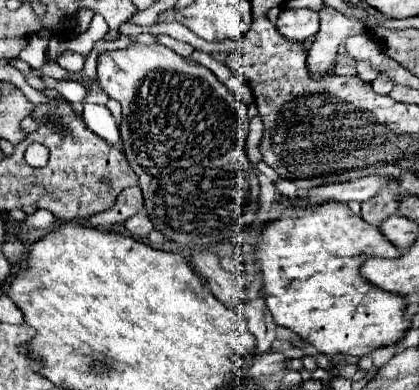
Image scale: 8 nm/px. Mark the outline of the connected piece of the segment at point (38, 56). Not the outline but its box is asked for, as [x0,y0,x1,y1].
[18,31,54,67]

